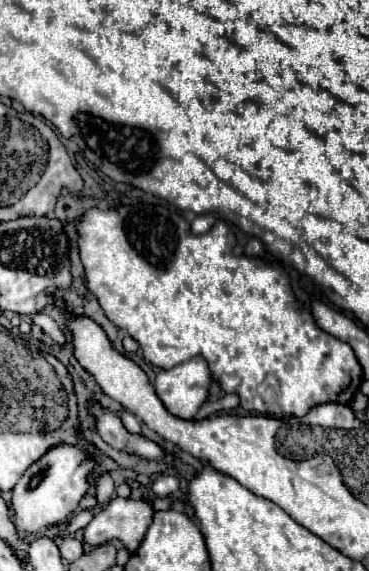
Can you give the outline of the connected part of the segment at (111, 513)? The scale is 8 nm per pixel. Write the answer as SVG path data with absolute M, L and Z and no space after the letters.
M116 497L108 501L88 523L84 529L84 541L96 547L118 539L130 553L134 553L140 547L148 525L152 523L152 517L154 507L150 501Z

